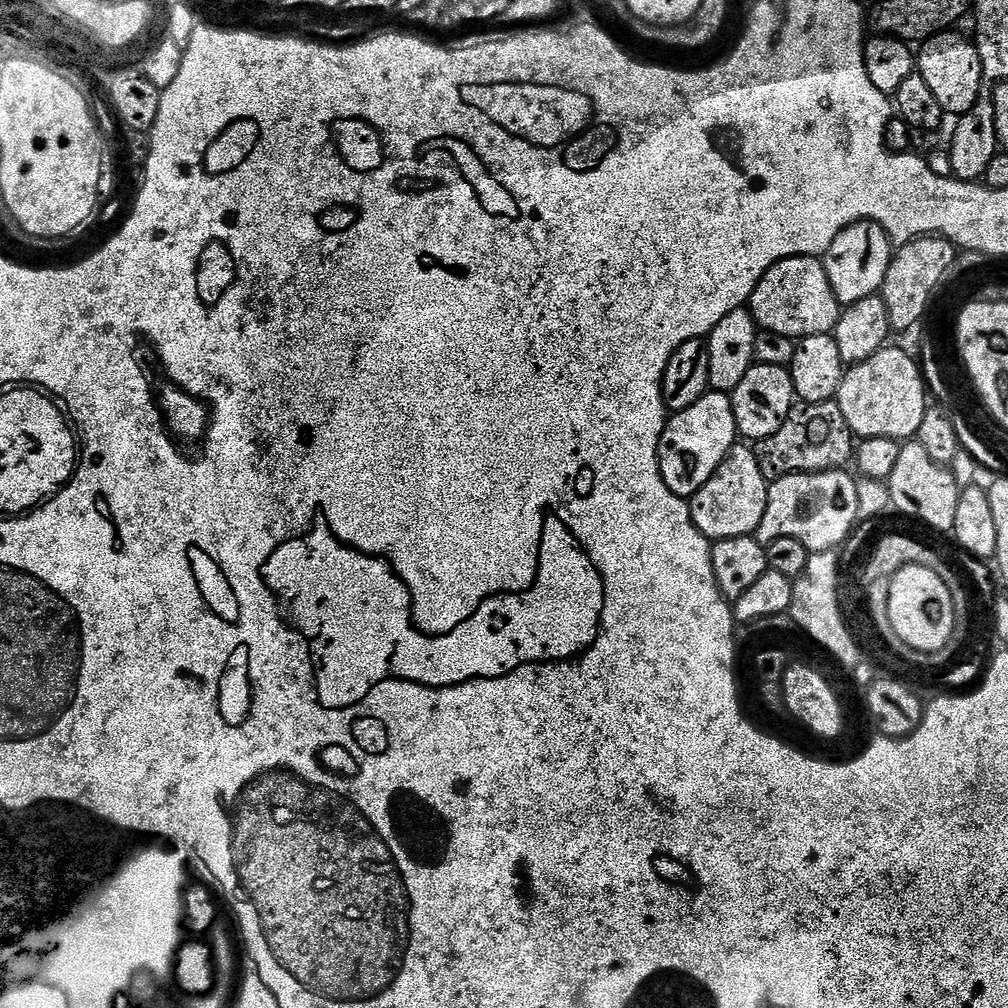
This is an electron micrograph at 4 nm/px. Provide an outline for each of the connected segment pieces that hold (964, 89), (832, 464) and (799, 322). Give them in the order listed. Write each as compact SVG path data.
M960 30L936 32L919 45L920 52L918 48L918 75L926 78L926 86L930 86L934 98L938 98L938 106L952 118L966 115L982 99L980 87L986 84L975 43L956 31Z
M835 400L813 404L800 402L790 410L786 422L782 422L782 426L778 426L774 434L770 434L770 438L755 441L754 451L758 458L758 466L762 466L762 474L771 482L779 476L789 476L799 472L830 472L843 469L844 463L847 460L849 463L853 459L854 437L848 428L846 418L842 418L842 410Z
M791 256L766 270L752 295L750 311L763 331L786 334L799 342L805 336L831 333L840 317L842 305L838 302L838 298L834 298L834 290L830 290L830 278L826 278L823 259L814 256Z

